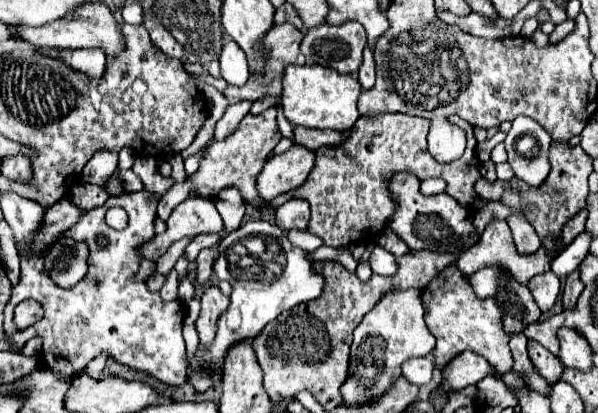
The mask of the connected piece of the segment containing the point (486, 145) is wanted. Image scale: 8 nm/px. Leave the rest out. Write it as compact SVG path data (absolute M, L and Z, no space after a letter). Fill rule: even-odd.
M498 131L493 137L487 139L482 143L478 143L476 147L476 154L478 159L483 163L490 160L490 154L492 149L505 140L506 133Z

